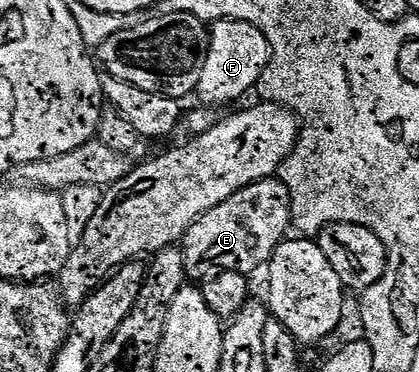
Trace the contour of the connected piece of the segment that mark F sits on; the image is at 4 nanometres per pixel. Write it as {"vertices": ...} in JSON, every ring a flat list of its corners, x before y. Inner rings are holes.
{"vertices":[[214,20,209,28,209,49,199,74,196,99,210,109,218,110,224,104,252,93,273,58,267,38,255,26,238,20]]}

